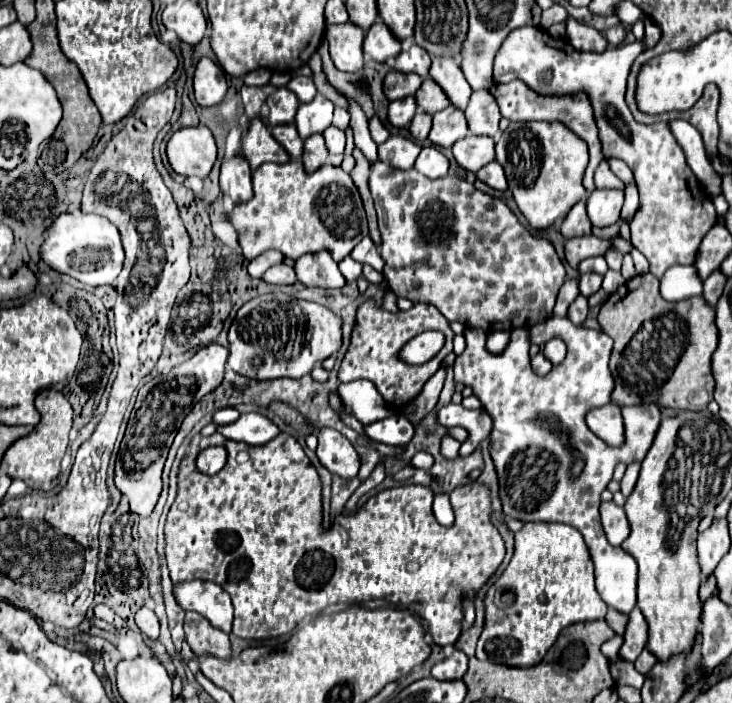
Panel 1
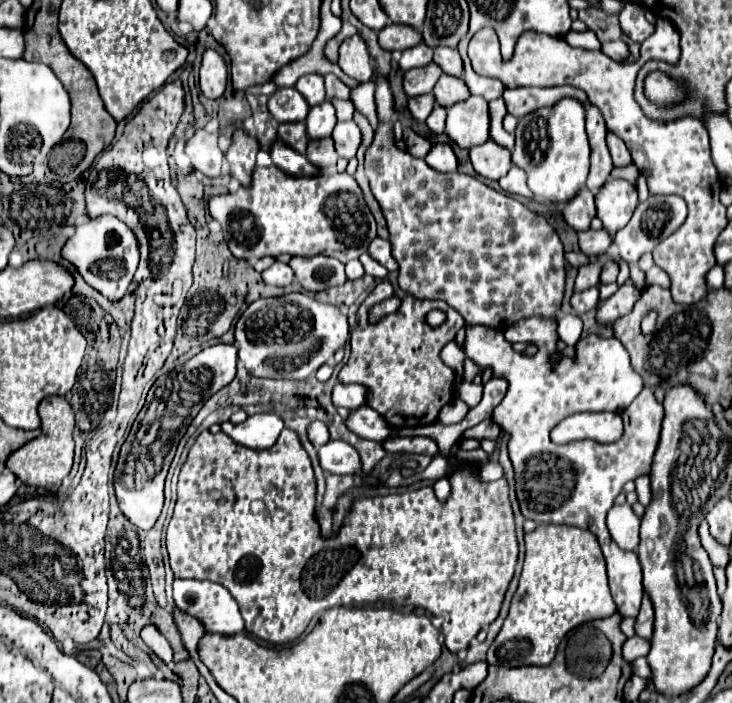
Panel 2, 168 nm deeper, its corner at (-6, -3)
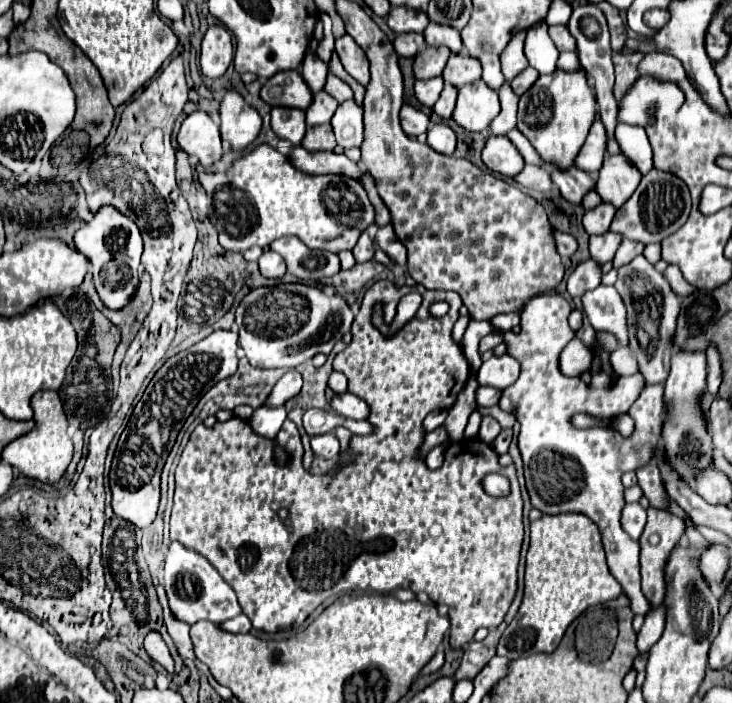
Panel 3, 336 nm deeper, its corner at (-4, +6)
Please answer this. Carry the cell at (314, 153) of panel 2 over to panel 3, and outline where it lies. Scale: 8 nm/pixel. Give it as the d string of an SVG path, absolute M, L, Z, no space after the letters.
M317 125L317 127L309 127L305 133L305 139L301 143L301 147L305 147L307 151L333 151L335 149L335 135L331 125Z

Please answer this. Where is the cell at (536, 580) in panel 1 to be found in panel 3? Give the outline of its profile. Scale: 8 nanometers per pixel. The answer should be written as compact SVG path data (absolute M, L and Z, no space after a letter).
M583 513L543 515L531 523L531 545L525 567L525 595L515 621L503 631L497 653L519 659L533 653L551 653L567 627L591 605L605 603L623 593L609 573L599 527Z

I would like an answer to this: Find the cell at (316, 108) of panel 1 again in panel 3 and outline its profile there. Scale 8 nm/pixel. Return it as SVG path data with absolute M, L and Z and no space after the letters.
M317 91L313 95L313 103L309 105L307 109L307 125L313 127L313 125L323 125L323 123L329 123L335 109L337 109L337 101L325 93L325 91Z

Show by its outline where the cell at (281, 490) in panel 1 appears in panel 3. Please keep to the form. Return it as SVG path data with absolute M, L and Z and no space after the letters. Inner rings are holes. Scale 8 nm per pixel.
M377 281L363 297L361 309L353 321L353 341L335 355L333 359L333 369L341 371L343 375L347 375L349 379L349 391L355 393L357 397L361 397L367 405L369 405L369 417L367 421L373 425L373 433L369 435L353 435L349 441L349 449L347 455L355 455L355 459L351 463L347 463L341 469L333 469L325 475L311 475L305 471L303 467L303 445L301 445L301 437L299 431L295 427L295 423L291 419L287 419L279 431L279 435L275 439L267 439L267 437L259 437L257 433L253 433L249 421L245 419L229 419L225 423L217 421L213 427L205 427L203 423L195 427L195 431L191 433L189 443L183 449L183 455L179 459L177 471L175 471L175 503L173 503L173 511L171 511L171 539L181 541L183 545L187 545L189 549L199 551L201 555L205 555L211 565L221 573L221 577L233 587L233 591L239 597L241 609L243 613L251 619L255 629L261 631L279 631L279 629L289 629L291 625L301 625L311 613L313 609L317 609L327 597L345 593L345 591L373 591L373 593L393 593L397 589L411 589L413 593L427 593L431 597L431 601L435 603L445 603L449 605L449 621L451 621L451 647L459 649L463 645L467 645L475 631L481 627L493 629L497 625L501 625L503 617L507 615L513 597L517 593L517 565L519 565L519 553L521 553L521 543L523 543L523 499L521 499L521 491L519 491L519 483L517 483L517 473L515 473L515 465L509 467L501 467L499 465L499 457L493 451L491 445L487 445L481 439L461 439L459 445L449 445L445 452L445 463L437 469L437 471L429 471L429 467L425 467L425 461L419 457L419 449L425 441L427 431L423 429L423 419L427 417L427 413L431 413L433 409L451 409L459 391L463 389L463 385L467 383L469 377L469 363L459 347L459 343L453 341L453 325L459 317L459 307L461 307L461 297L453 291L429 291L421 285L403 285L397 287L393 281ZM409 291L419 291L423 295L423 303L421 309L417 311L417 315L393 337L393 339L385 339L379 329L371 323L371 309L373 305L381 303L383 307L383 321L389 325L397 313L397 303L403 295L407 295ZM435 301L447 301L451 305L449 313L445 317L433 317L429 313L431 303ZM281 445L283 449L289 451L291 461L287 467L279 467L273 459L273 447ZM489 473L501 473L511 481L511 495L507 497L489 497L483 487L481 487L481 479Z

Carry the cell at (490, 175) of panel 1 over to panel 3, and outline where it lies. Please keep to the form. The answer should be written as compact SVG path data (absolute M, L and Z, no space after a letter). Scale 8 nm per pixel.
M525 165L525 169L521 171L521 175L515 177L515 181L521 183L523 187L529 187L535 191L549 191L551 189L549 171L535 167L535 165Z

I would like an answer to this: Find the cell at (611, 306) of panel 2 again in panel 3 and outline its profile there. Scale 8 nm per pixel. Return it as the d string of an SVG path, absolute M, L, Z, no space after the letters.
M599 285L581 297L583 311L587 313L595 331L609 331L617 335L619 343L627 347L627 325L625 325L625 305L613 287Z

